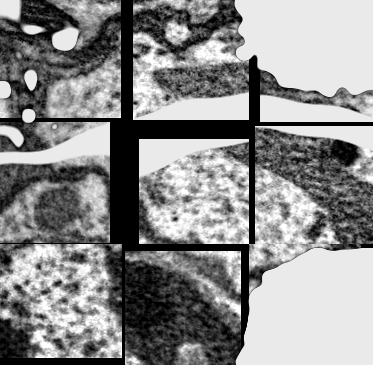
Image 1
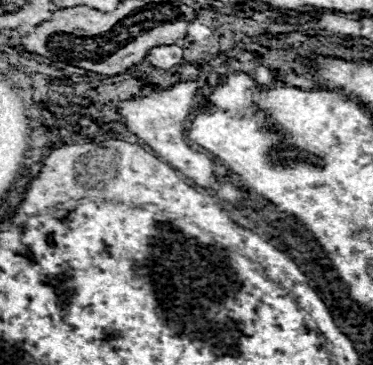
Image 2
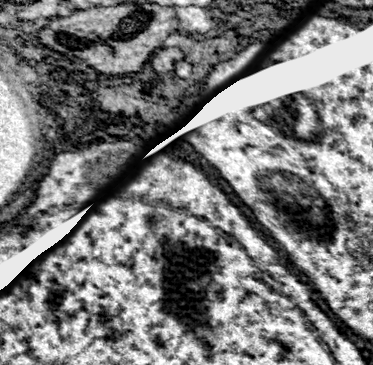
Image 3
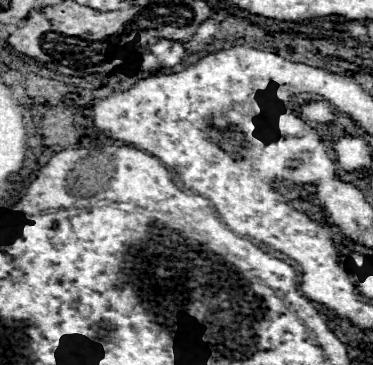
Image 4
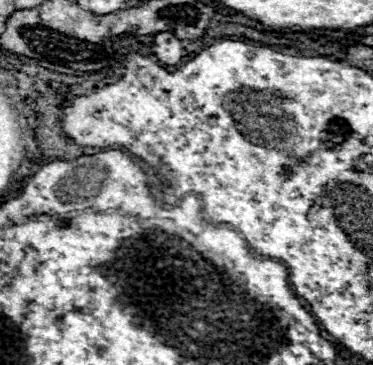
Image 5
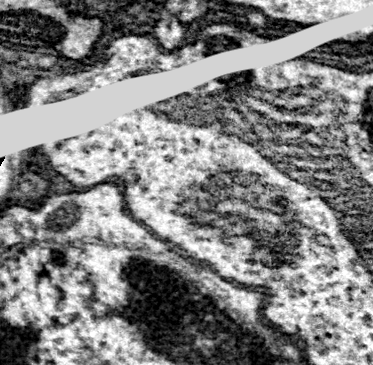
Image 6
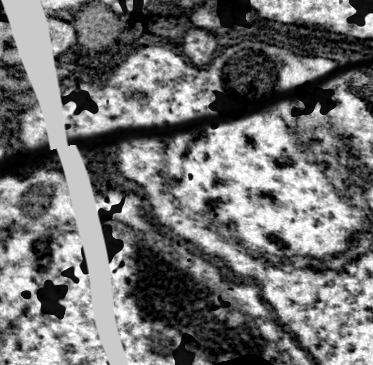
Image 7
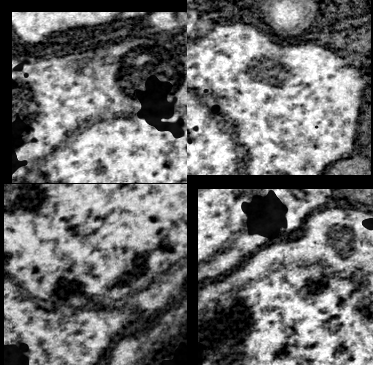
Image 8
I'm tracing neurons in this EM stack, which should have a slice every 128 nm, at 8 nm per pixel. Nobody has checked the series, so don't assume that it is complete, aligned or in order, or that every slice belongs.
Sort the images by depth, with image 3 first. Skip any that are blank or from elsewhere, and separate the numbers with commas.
3, 2, 4, 5, 1, 6, 7, 8

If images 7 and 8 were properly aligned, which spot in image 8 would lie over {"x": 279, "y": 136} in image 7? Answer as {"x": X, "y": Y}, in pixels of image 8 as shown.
{"x": 108, "y": 170}

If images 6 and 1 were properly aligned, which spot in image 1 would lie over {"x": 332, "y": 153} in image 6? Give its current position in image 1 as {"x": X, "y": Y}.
{"x": 330, "y": 152}

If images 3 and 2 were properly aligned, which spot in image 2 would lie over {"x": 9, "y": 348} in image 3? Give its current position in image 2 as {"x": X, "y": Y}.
{"x": 10, "y": 343}

